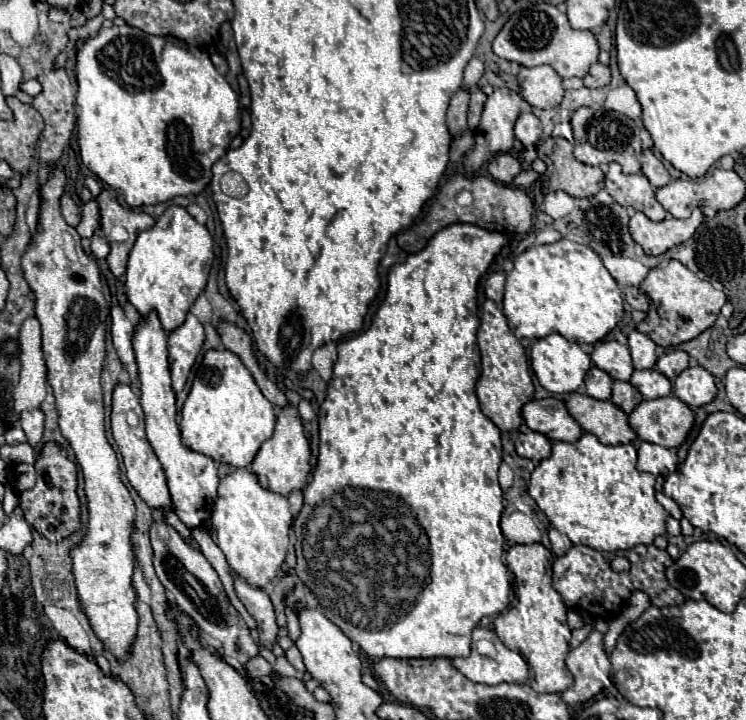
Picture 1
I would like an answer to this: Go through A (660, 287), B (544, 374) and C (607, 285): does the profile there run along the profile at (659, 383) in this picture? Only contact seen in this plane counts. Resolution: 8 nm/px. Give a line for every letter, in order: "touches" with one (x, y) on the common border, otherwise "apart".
A: apart
B: apart
C: apart

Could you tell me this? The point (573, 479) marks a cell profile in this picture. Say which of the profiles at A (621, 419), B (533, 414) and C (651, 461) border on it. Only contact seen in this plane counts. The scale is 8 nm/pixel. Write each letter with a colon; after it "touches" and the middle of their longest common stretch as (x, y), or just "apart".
A: touches (606, 443)
B: touches (568, 441)
C: touches (636, 463)

